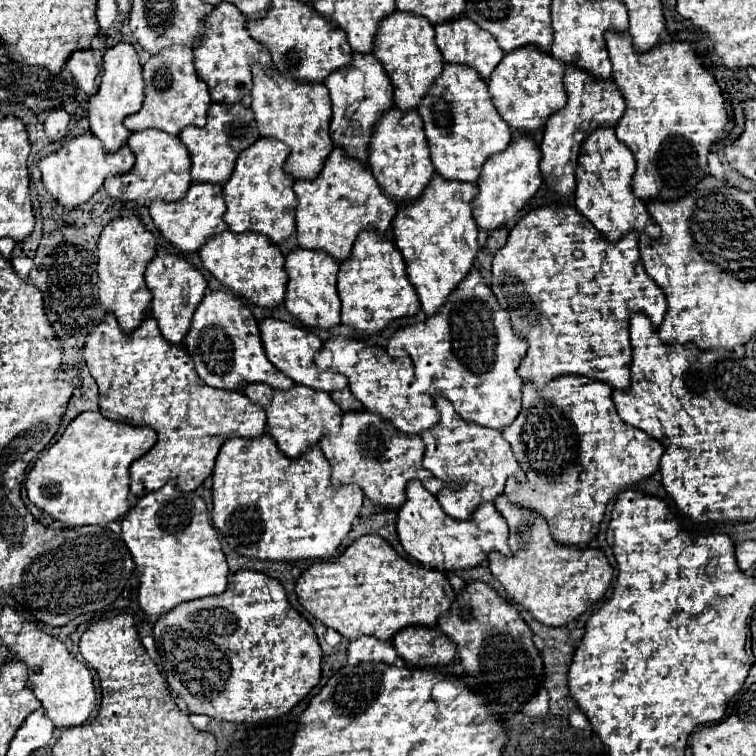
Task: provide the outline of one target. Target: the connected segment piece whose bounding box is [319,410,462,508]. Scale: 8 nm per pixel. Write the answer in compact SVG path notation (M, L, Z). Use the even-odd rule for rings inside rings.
M367 410L343 414L339 434L319 442L325 458L331 464L331 472L333 472L331 482L335 486L343 486L343 484L359 486L363 494L371 500L371 504L381 508L401 508L405 500L405 484L417 476L431 494L439 494L443 486L452 489L462 487L460 482L439 482L437 478L423 474L427 470L421 466L421 458L423 458L421 444L423 444L421 436L405 438L403 434L397 434L397 430L389 426L389 422L377 418L377 414L369 414ZM415 444L419 444L419 448Z

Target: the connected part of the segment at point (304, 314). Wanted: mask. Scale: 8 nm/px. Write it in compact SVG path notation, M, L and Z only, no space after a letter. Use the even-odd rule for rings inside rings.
M293 250L285 258L285 270L289 274L287 294L285 294L285 308L295 316L303 326L329 330L339 324L339 296L337 296L337 262L333 258L325 258L325 254L317 254L317 250Z

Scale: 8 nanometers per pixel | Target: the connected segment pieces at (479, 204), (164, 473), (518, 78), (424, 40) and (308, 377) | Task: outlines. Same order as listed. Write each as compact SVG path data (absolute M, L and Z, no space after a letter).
M517 136L509 144L505 154L497 154L485 162L481 170L481 182L477 182L479 194L473 200L473 214L477 226L485 232L493 232L501 226L509 226L525 208L525 204L535 196L541 186L541 172L539 172L539 148L529 136Z
M107 314L87 338L83 358L99 386L101 414L133 426L151 426L159 434L157 446L129 468L129 488L139 498L159 490L167 480L175 480L183 492L193 492L211 476L225 440L261 438L265 434L265 412L261 406L249 402L243 392L229 394L227 390L205 386L197 378L185 346L165 346L151 316L131 334L123 334L117 320Z
M527 44L503 56L503 60L489 76L487 86L497 112L509 124L509 128L527 134L541 128L551 114L565 108L567 94L563 86L563 76L565 66L553 62L553 58L549 58L549 52L541 52L535 46Z
M399 10L381 22L381 30L377 32L377 50L373 50L373 56L385 68L395 88L395 106L401 112L415 110L443 70L443 56L435 44L433 24L427 22L427 18Z
M267 318L259 324L259 330L261 330L261 342L263 342L263 348L265 348L265 354L267 354L269 362L277 370L281 370L285 376L289 376L293 382L303 384L303 386L313 388L313 390L323 390L323 392L329 392L329 394L347 388L347 382L345 382L343 374L319 372L317 370L313 358L321 350L321 340L313 332L309 332L307 328Z

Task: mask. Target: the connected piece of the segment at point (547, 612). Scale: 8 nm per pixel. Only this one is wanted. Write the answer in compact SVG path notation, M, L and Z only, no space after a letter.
M503 494L493 504L509 524L509 546L513 556L493 552L489 554L489 568L515 604L529 610L537 622L557 628L587 612L595 604L591 598L605 596L613 578L613 568L601 550L579 550L555 544L543 518L511 506Z

